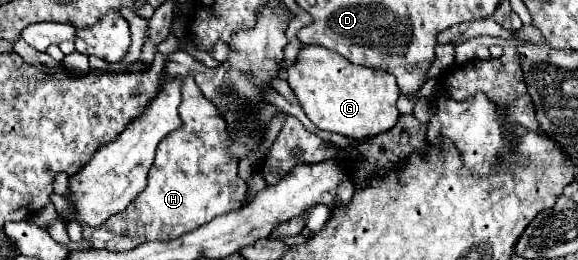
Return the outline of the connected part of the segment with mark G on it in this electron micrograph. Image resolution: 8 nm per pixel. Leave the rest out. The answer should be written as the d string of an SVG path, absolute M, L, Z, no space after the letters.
M303 46L295 64L285 72L299 106L319 130L337 132L349 138L365 138L387 132L397 124L399 112L395 102L399 98L399 88L395 76L383 70L355 66L323 46Z

